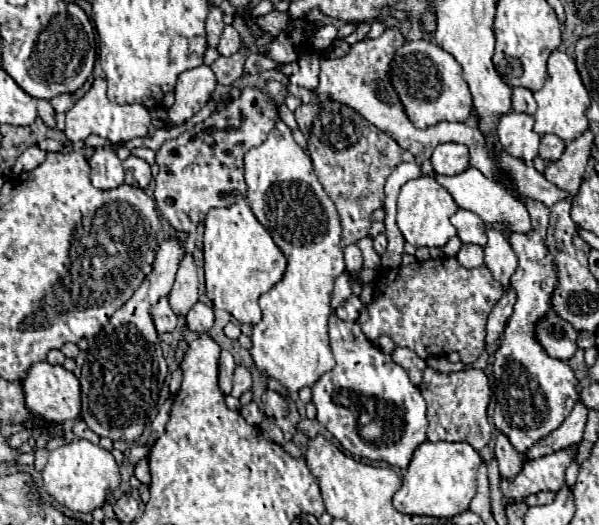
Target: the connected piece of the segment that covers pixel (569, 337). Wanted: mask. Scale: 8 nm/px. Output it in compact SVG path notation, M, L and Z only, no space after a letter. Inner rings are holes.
M553 310L535 324L535 336L545 352L557 360L569 360L577 352L577 330Z

